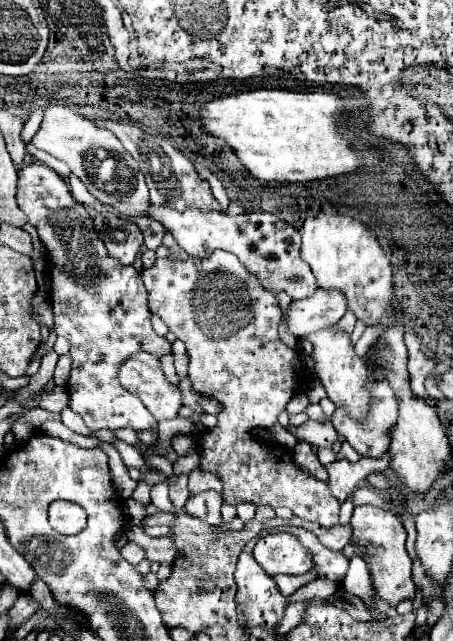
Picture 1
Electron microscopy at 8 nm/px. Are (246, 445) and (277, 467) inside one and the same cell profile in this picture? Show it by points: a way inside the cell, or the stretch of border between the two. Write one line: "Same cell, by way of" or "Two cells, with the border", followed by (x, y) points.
Same cell, by way of (270, 460)

